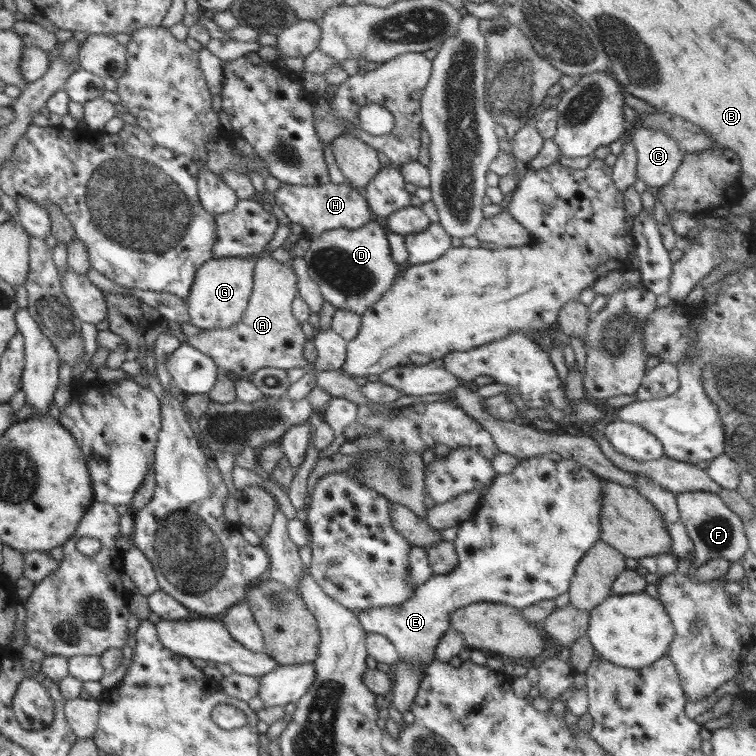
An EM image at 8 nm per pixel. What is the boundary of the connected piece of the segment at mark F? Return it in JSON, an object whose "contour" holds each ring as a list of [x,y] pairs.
{"contour":[[[708,491],[678,493],[676,504],[680,520],[684,523],[688,537],[694,544],[696,566],[706,565],[713,558],[724,558],[729,563],[740,561],[748,551],[742,519],[734,514],[717,494]]]}

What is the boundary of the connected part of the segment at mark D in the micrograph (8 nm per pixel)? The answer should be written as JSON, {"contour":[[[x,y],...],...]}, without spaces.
{"contour":[[[370,220],[360,228],[335,228],[311,237],[303,257],[310,278],[318,284],[324,301],[336,309],[347,309],[361,315],[392,288],[401,275],[401,269],[391,257],[387,233],[387,228]]]}

